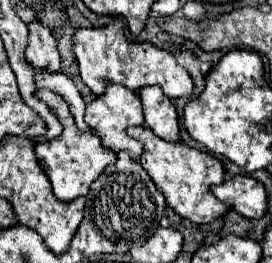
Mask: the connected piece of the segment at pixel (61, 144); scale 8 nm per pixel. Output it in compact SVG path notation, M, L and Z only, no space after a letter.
M37 90L35 96L41 102L45 102L49 106L49 110L57 116L57 120L63 124L61 136L57 136L49 142L35 144L35 154L41 162L41 166L45 168L45 174L53 186L53 194L59 200L73 200L77 196L85 196L89 192L89 184L105 170L105 166L115 162L115 154L111 150L105 150L105 146L101 146L101 140L95 134L85 134L75 126L73 116L67 108L67 102L59 94L55 94L51 90Z

